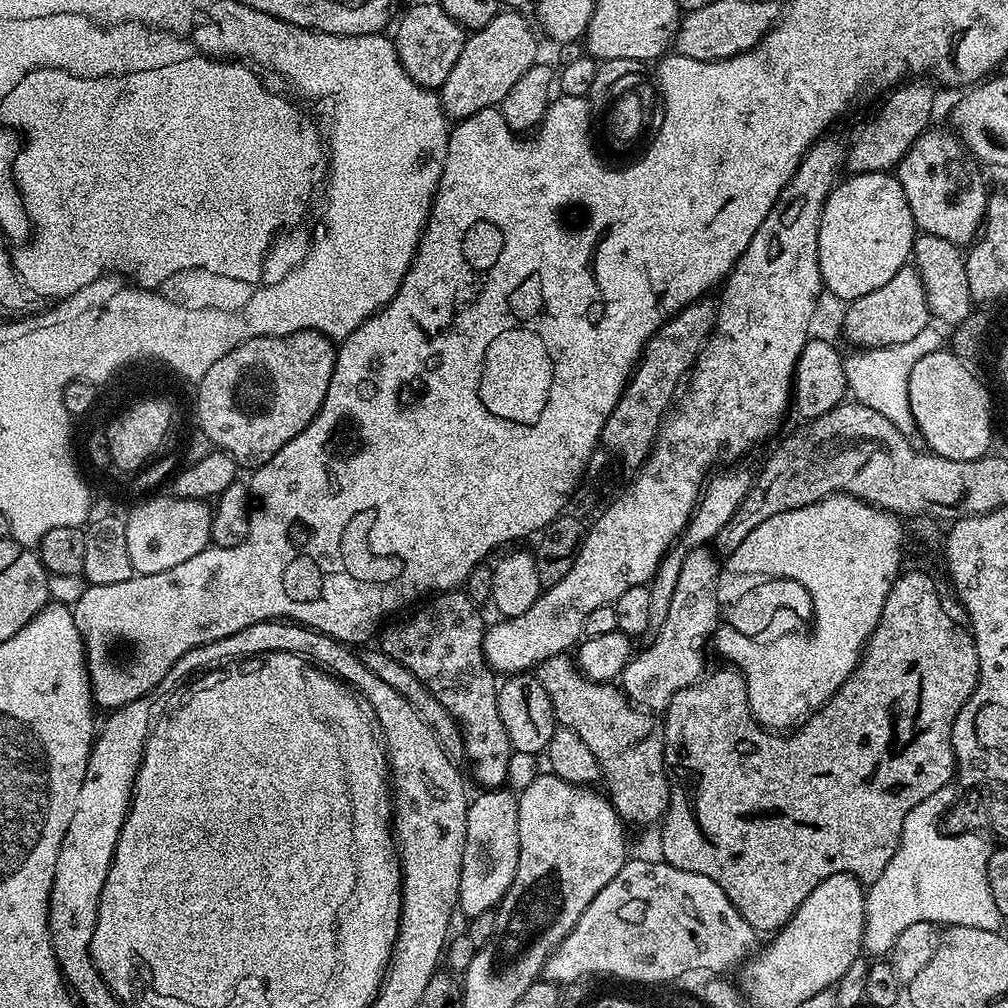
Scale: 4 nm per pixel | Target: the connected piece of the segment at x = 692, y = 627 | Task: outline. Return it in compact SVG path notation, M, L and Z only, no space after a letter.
M706 546L692 548L685 553L666 619L655 631L654 642L641 653L635 653L625 666L620 677L622 690L641 709L651 712L667 711L678 690L688 688L705 675L704 646L719 623L718 600L715 596L720 578L717 561L719 559L715 553Z

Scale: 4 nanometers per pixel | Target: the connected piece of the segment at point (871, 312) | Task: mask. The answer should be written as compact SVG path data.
M915 266L898 270L890 282L878 286L878 290L870 290L870 294L862 294L862 298L851 301L845 308L848 309L844 312L844 328L860 343L857 345L864 348L898 346L902 342L910 342L910 338L918 338L918 334L930 326L924 277Z

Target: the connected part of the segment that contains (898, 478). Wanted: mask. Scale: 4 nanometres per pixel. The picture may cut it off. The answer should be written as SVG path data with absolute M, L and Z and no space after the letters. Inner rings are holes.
M845 402L834 406L830 414L799 426L769 454L730 522L718 530L714 548L721 557L734 554L742 541L774 514L786 514L786 510L798 510L840 493L856 496L890 513L906 508L906 500L912 496L932 502L954 502L976 486L976 470L988 466L988 462L951 460L933 456L927 450L919 452L890 418L865 404Z

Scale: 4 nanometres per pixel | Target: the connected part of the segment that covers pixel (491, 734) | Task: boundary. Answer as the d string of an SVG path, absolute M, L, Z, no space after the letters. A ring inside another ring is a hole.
M464 590L437 592L413 607L405 620L397 624L385 623L378 636L378 648L402 662L402 666L406 666L406 670L450 710L460 727L464 760L472 767L473 778L481 784L481 789L491 790L508 784L507 770L514 749L498 714L498 676L488 667L484 657L486 623L480 612Z

